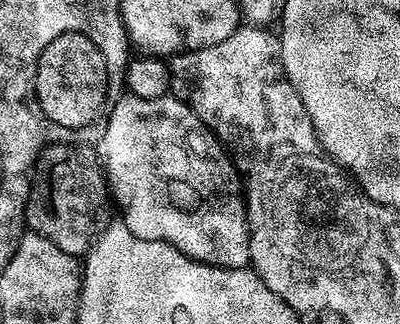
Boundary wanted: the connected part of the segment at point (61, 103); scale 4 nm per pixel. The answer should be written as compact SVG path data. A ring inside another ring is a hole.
M76 30L63 33L43 50L36 69L36 97L45 118L55 127L76 130L90 125L107 105L108 66L101 50Z

